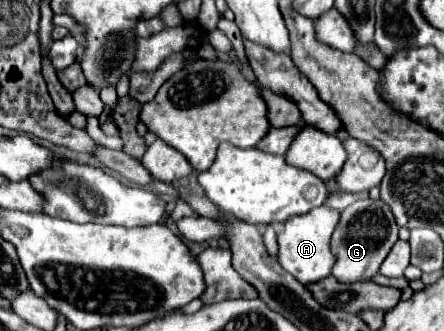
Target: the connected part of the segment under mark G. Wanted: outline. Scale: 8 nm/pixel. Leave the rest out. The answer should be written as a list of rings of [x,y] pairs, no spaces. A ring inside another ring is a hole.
[[[366,199],[352,203],[342,211],[340,221],[332,233],[330,243],[332,243],[332,253],[336,257],[336,263],[332,267],[332,277],[336,277],[342,283],[372,279],[396,241],[398,241],[398,225],[388,205],[384,205],[384,201]]]

